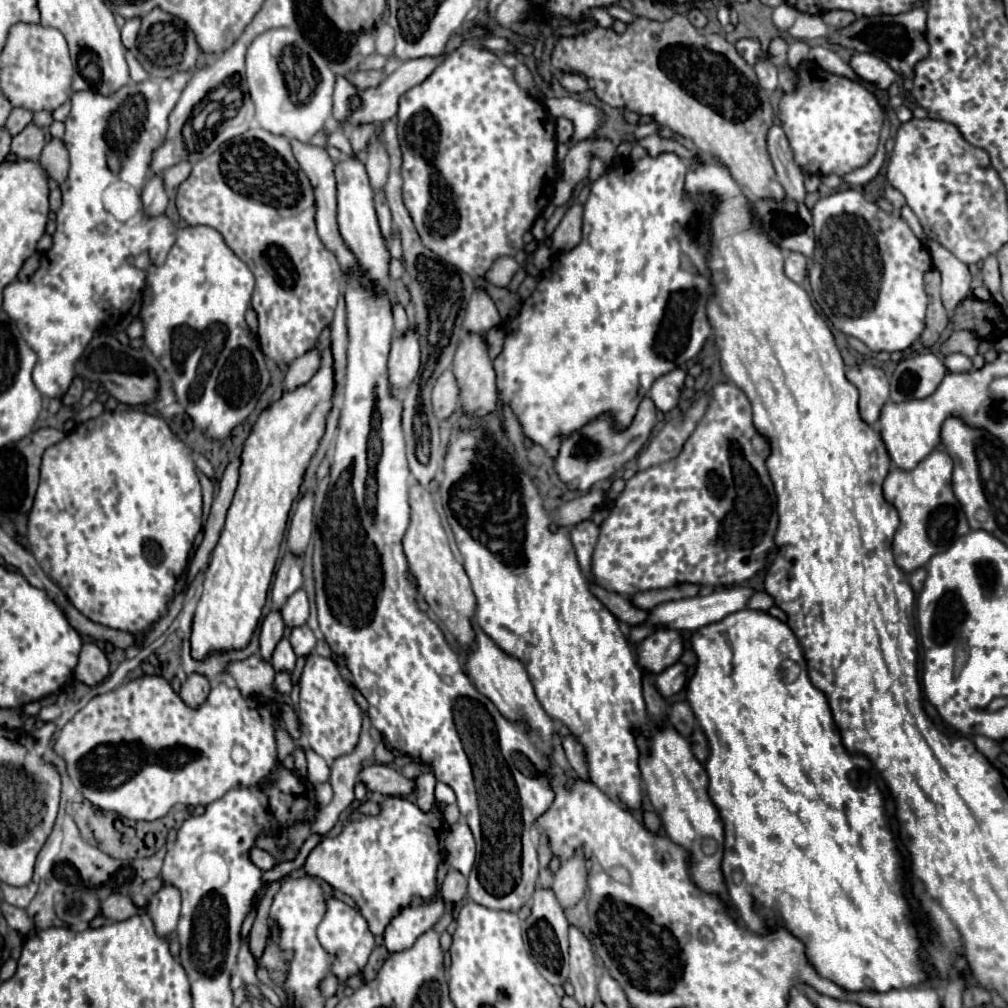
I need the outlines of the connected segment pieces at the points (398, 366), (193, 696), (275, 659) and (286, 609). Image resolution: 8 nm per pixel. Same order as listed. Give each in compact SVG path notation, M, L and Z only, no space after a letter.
M415 328L405 330L391 342L389 354L389 382L393 394L399 394L413 382L413 376L419 372L419 334Z
M193 674L181 684L181 694L179 696L189 708L199 708L207 700L209 690L211 690L209 680L201 674Z
M281 638L279 644L275 646L273 656L271 656L271 664L273 664L273 668L277 668L277 672L279 670L291 672L295 668L295 658L297 656L295 656L295 652L291 648L291 642L287 638Z
M299 588L293 596L289 596L287 604L281 608L283 614L283 622L289 628L301 626L307 622L309 618L309 600L307 600L307 592L303 588Z

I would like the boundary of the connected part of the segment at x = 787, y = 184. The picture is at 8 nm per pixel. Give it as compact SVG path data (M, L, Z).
M773 126L769 130L769 136L767 136L767 148L769 148L769 156L773 160L773 166L775 166L775 172L777 172L777 178L787 194L787 198L791 200L797 200L797 202L803 202L805 200L805 184L803 184L803 170L795 164L795 158L793 158L793 150L789 148L789 140L783 132L781 126Z

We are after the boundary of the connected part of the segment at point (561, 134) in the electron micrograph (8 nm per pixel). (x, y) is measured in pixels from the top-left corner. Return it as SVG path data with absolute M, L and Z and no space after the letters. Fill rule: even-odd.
M557 118L557 142L565 144L571 140L571 136L573 136L573 128L569 128L569 120Z

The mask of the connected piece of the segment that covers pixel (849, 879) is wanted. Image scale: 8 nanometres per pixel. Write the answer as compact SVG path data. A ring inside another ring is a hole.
M741 610L733 616L727 616L721 620L721 624L709 624L701 630L697 630L691 636L693 650L699 658L697 670L693 678L687 684L687 700L699 720L699 724L705 730L705 736L709 740L711 754L705 762L705 770L709 776L709 798L719 810L719 816L725 826L725 854L721 872L725 878L725 888L729 894L731 904L739 912L741 920L749 924L749 928L761 928L761 920L757 920L757 912L753 912L753 900L777 920L777 924L785 924L793 936L797 936L807 952L809 960L813 960L813 966L817 968L819 976L835 982L843 990L873 990L873 992L889 992L893 988L913 988L927 980L927 972L921 966L919 950L921 950L921 938L917 932L917 926L911 920L911 906L909 900L903 894L903 858L895 846L893 832L889 828L883 798L873 778L873 764L863 754L851 754L843 748L839 728L835 726L835 720L829 712L827 698L821 690L813 686L809 680L803 648L799 646L797 638L789 630L787 624L775 620L767 612L753 612L753 610ZM783 660L793 660L801 666L801 674L795 682L783 682L777 666L781 666Z

